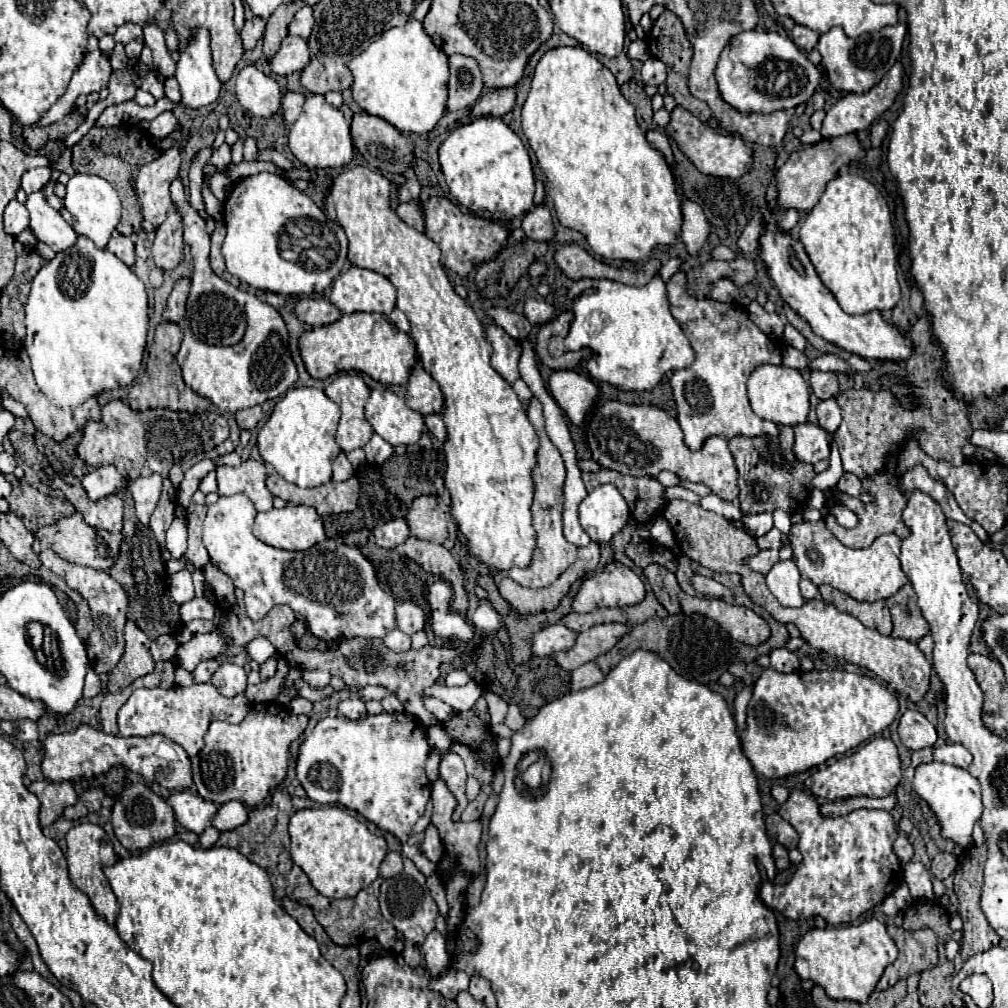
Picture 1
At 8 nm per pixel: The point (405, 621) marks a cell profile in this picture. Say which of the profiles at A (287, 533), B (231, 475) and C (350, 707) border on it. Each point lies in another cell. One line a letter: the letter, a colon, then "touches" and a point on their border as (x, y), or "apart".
A: apart
B: apart
C: apart

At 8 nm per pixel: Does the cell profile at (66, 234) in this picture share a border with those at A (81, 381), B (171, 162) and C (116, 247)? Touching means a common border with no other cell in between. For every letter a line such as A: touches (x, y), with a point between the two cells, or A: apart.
A: touches (69, 246)
B: apart
C: apart

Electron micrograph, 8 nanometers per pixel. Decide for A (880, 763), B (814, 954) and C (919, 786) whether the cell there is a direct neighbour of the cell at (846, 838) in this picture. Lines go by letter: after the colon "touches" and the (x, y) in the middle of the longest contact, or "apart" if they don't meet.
A: touches (808, 791)
B: touches (842, 925)
C: apart

